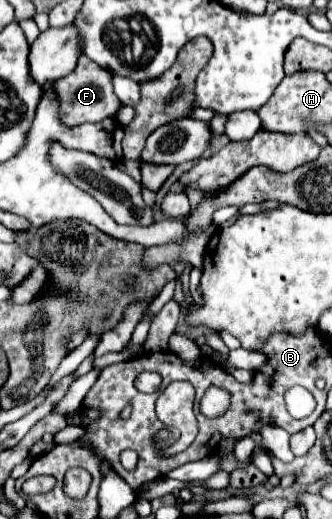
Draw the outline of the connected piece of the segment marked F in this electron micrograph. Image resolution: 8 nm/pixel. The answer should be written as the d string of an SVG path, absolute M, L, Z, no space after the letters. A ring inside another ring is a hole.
M83 55L79 57L77 67L69 75L53 83L53 95L61 99L61 123L65 123L67 127L77 127L83 123L99 123L111 117L113 111L117 111L119 107L119 99L113 93L109 71L105 71L105 67L101 67L99 63L93 63Z

